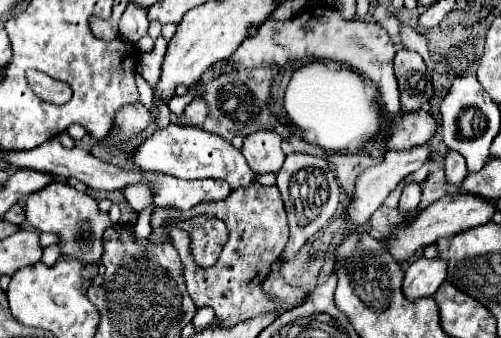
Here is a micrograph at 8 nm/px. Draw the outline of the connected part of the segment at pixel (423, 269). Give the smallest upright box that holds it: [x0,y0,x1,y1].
[403,258,447,302]

